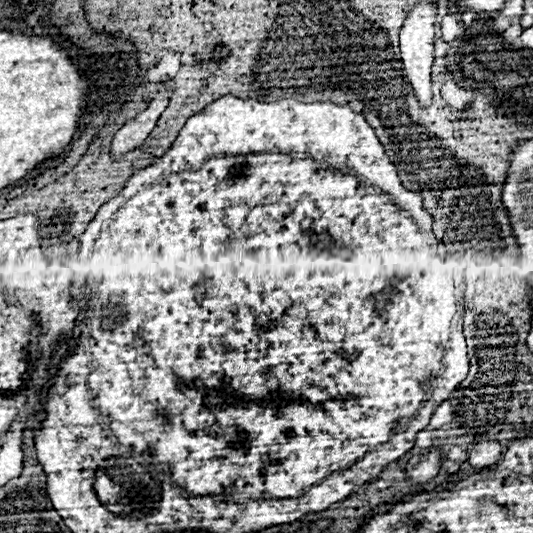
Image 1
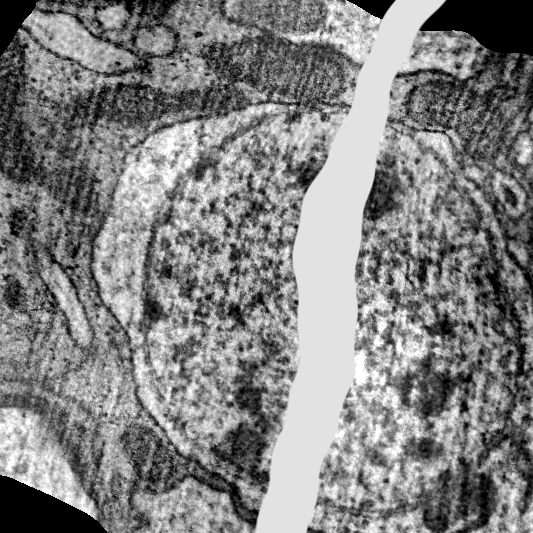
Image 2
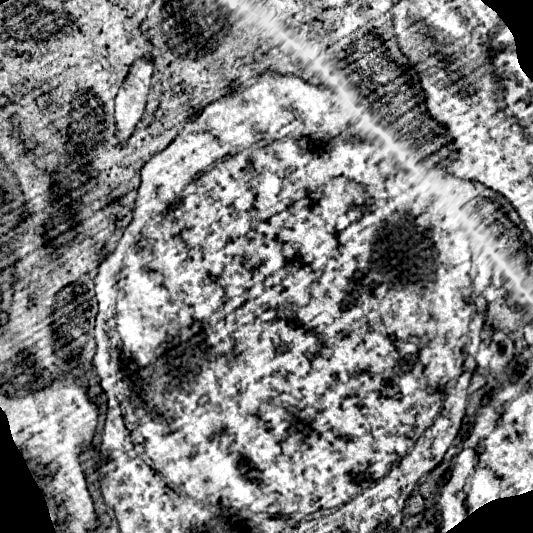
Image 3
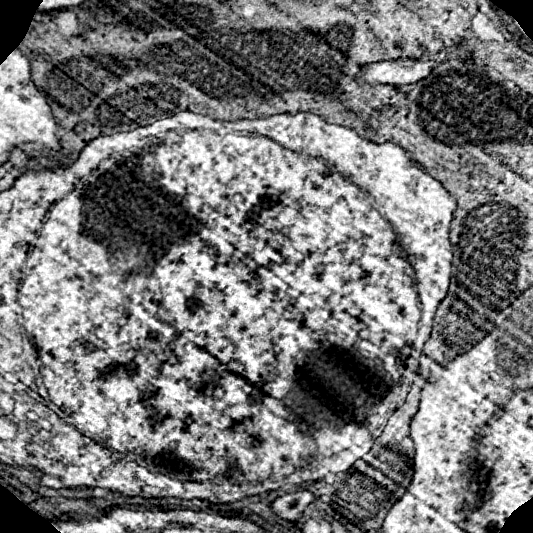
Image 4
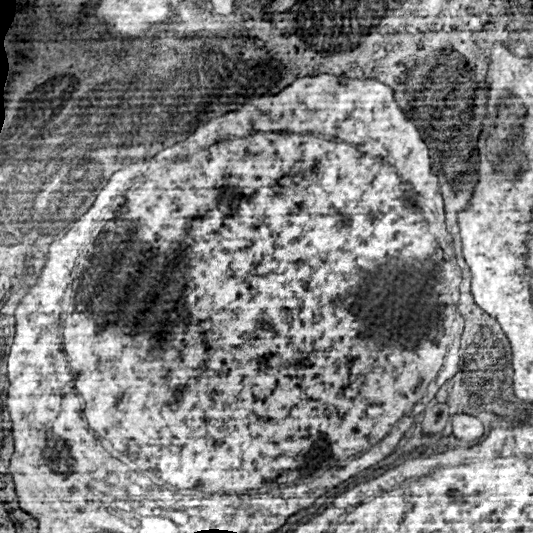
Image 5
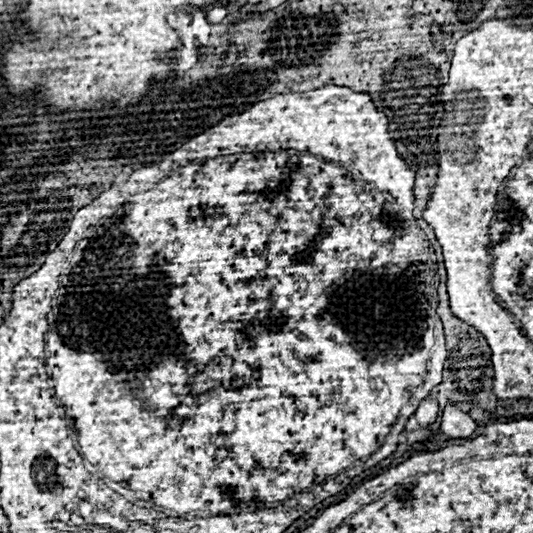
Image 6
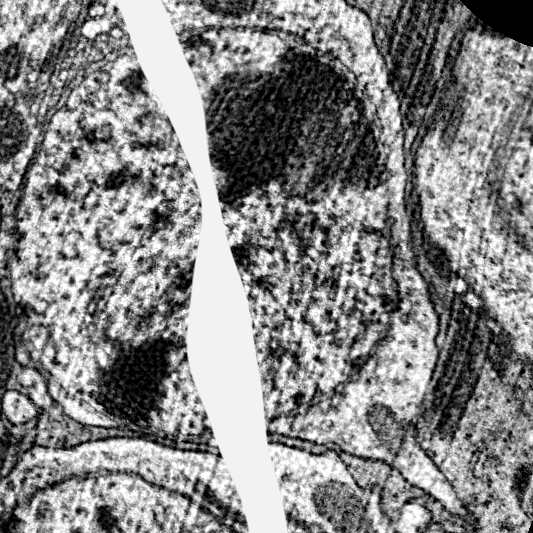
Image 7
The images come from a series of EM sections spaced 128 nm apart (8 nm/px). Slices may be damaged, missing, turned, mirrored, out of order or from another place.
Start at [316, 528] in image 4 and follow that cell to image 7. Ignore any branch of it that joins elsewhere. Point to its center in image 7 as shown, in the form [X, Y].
[17, 408]

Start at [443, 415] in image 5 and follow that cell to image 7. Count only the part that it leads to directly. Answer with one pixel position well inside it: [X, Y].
[38, 397]

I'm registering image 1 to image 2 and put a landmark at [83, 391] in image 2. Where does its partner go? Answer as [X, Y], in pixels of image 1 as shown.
[94, 136]

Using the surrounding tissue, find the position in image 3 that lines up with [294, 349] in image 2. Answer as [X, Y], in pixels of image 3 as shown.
[251, 349]

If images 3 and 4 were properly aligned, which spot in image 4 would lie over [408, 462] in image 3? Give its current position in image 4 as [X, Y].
[142, 470]

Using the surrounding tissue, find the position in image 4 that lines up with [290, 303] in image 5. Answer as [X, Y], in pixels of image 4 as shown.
[251, 320]

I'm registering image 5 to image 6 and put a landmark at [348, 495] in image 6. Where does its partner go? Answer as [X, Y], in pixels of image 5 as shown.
[354, 485]

